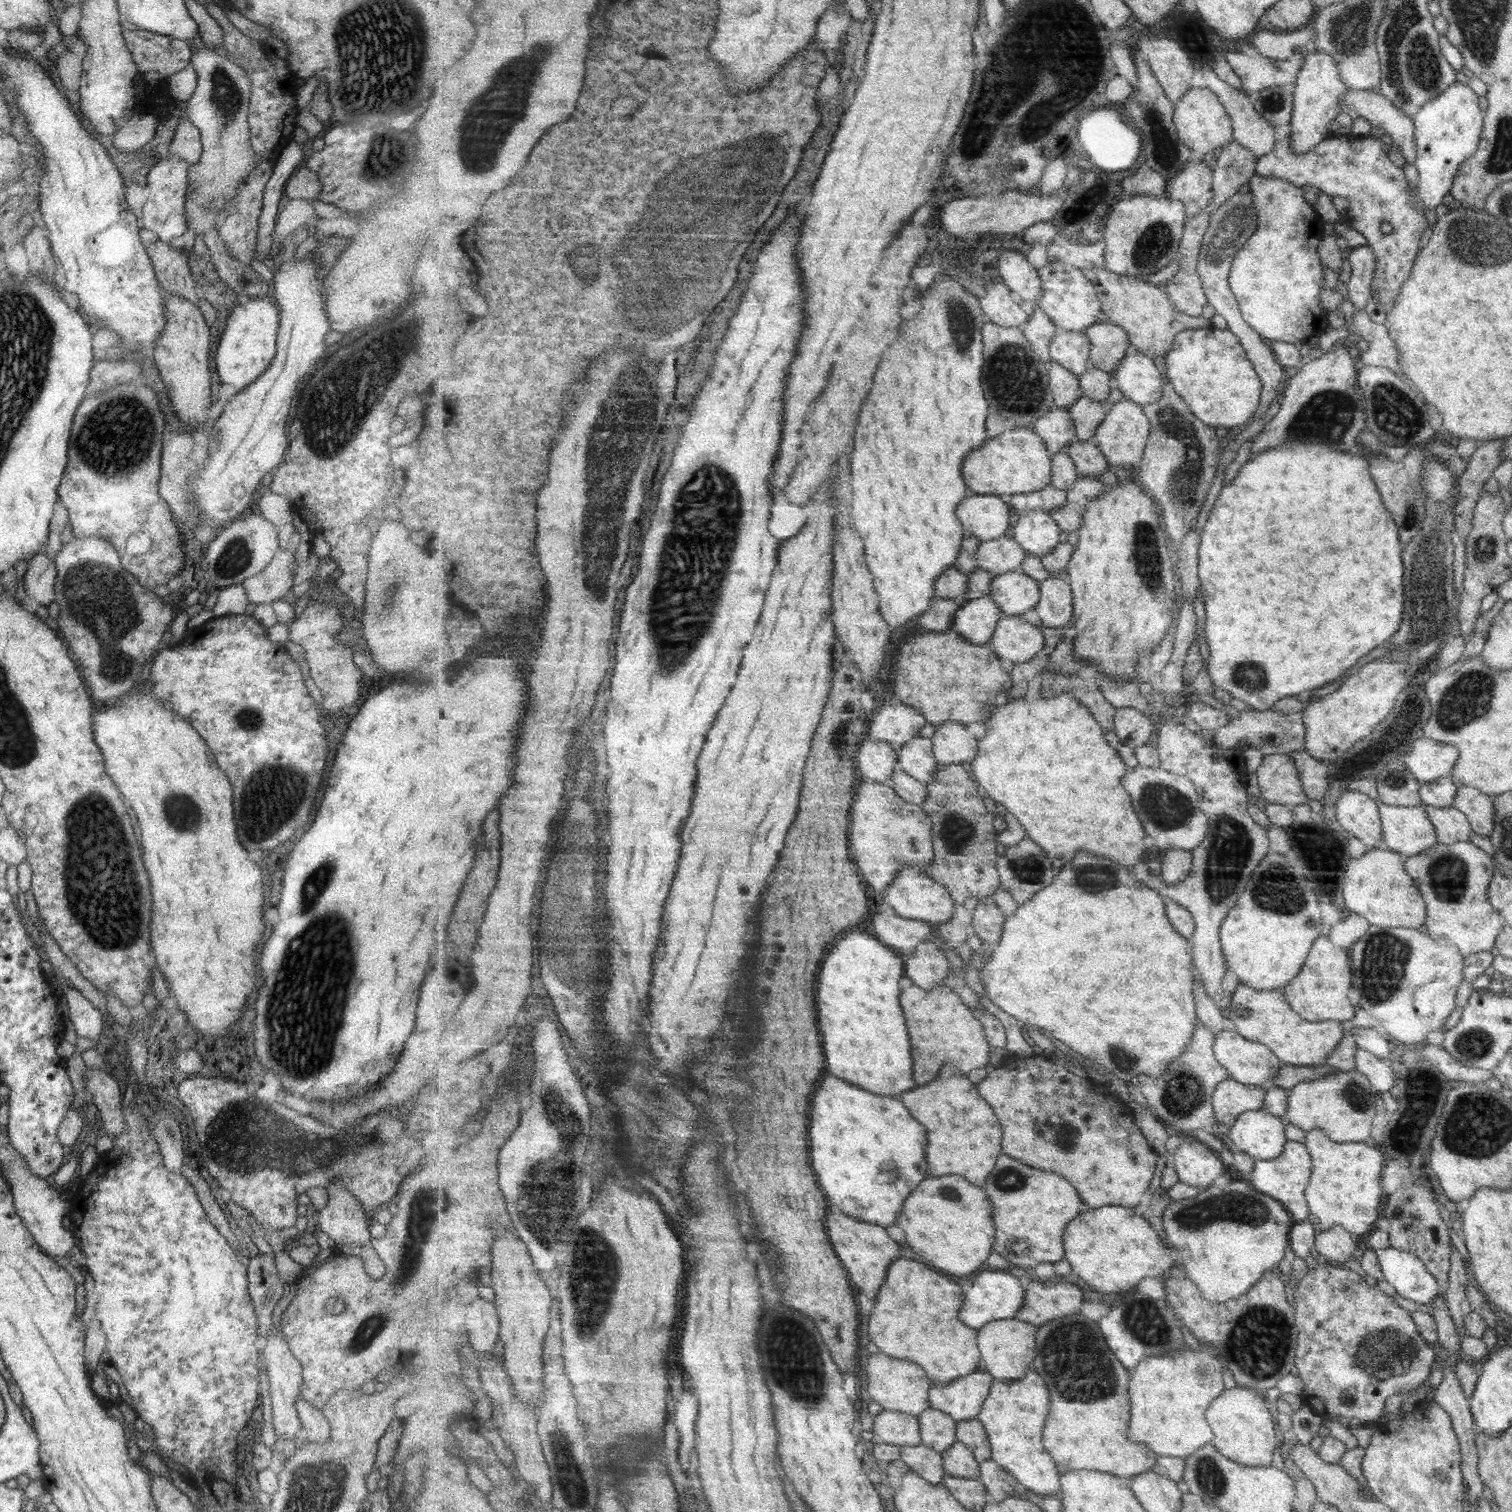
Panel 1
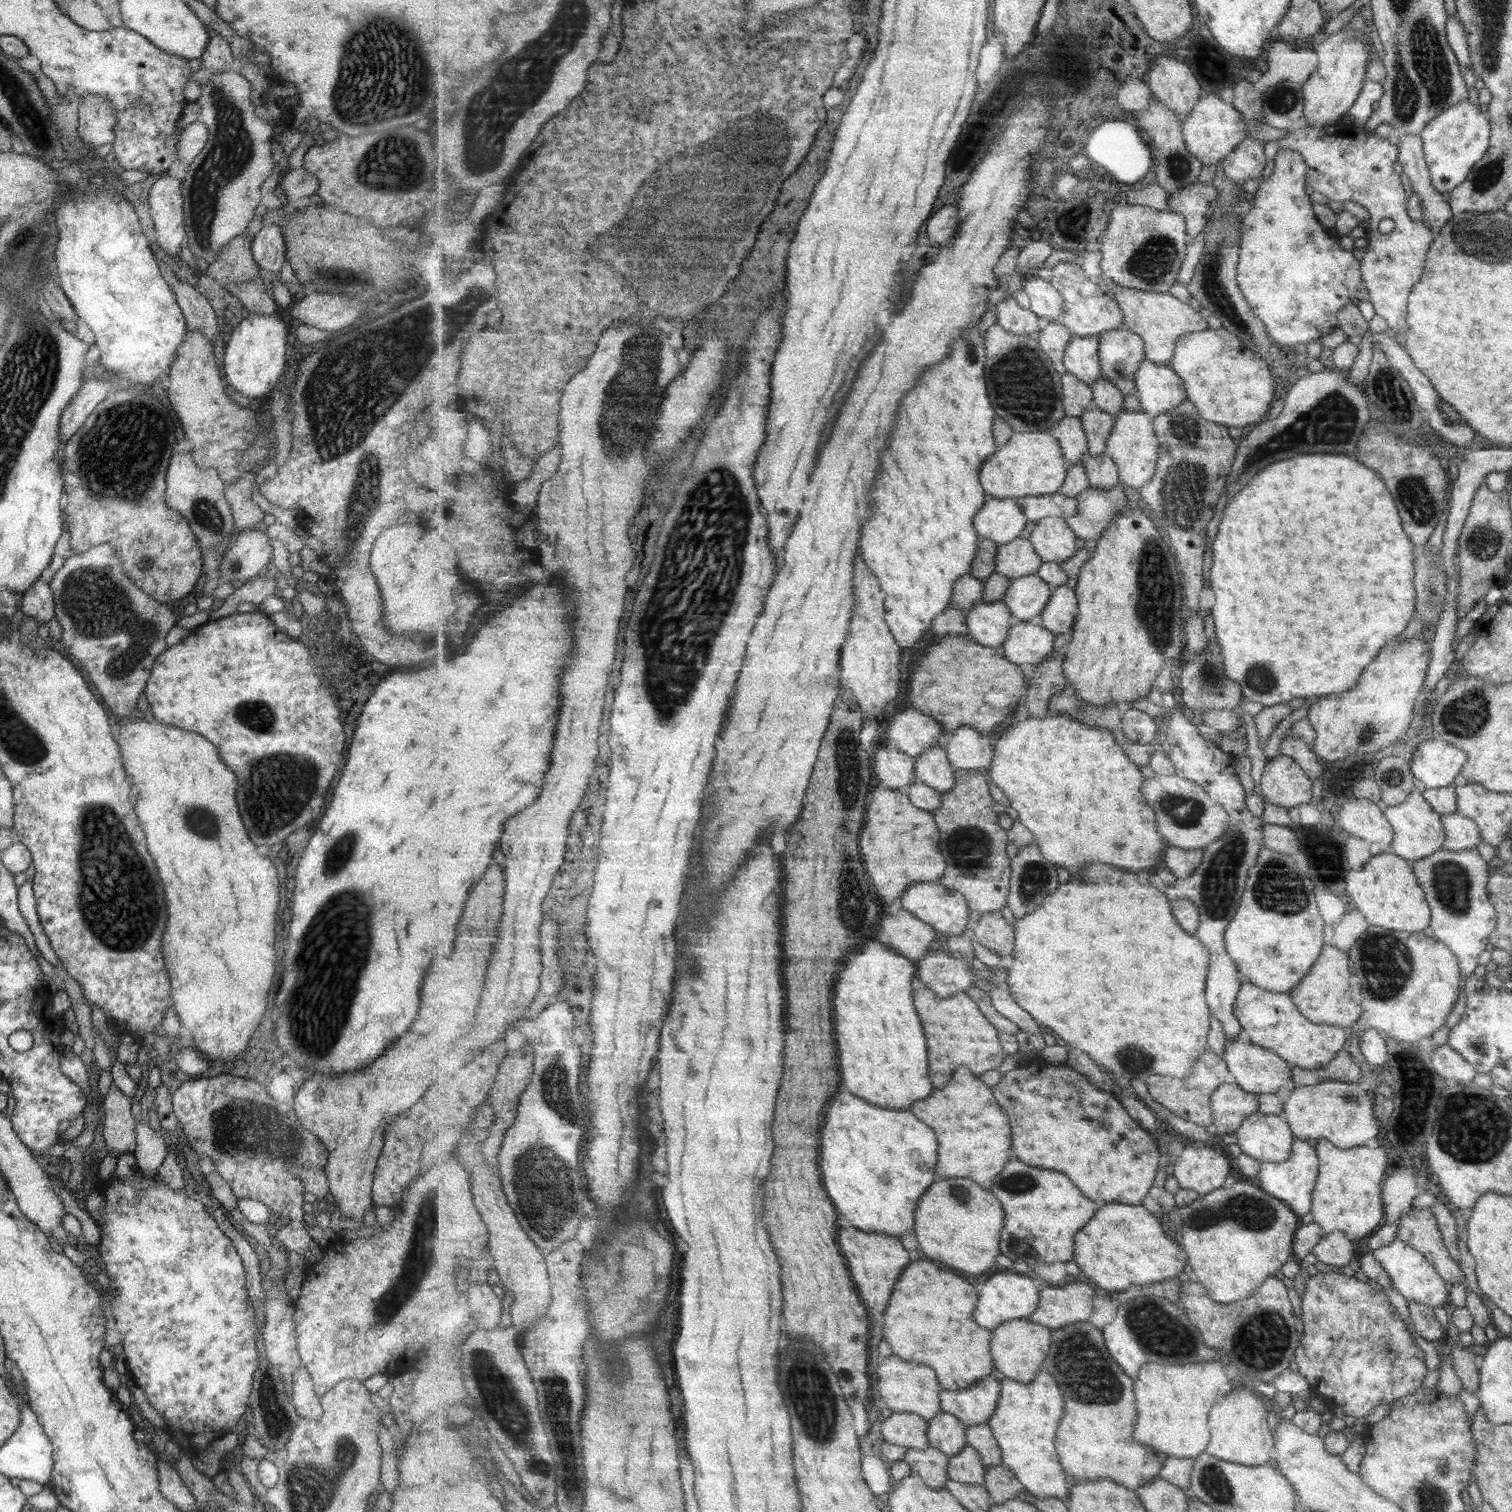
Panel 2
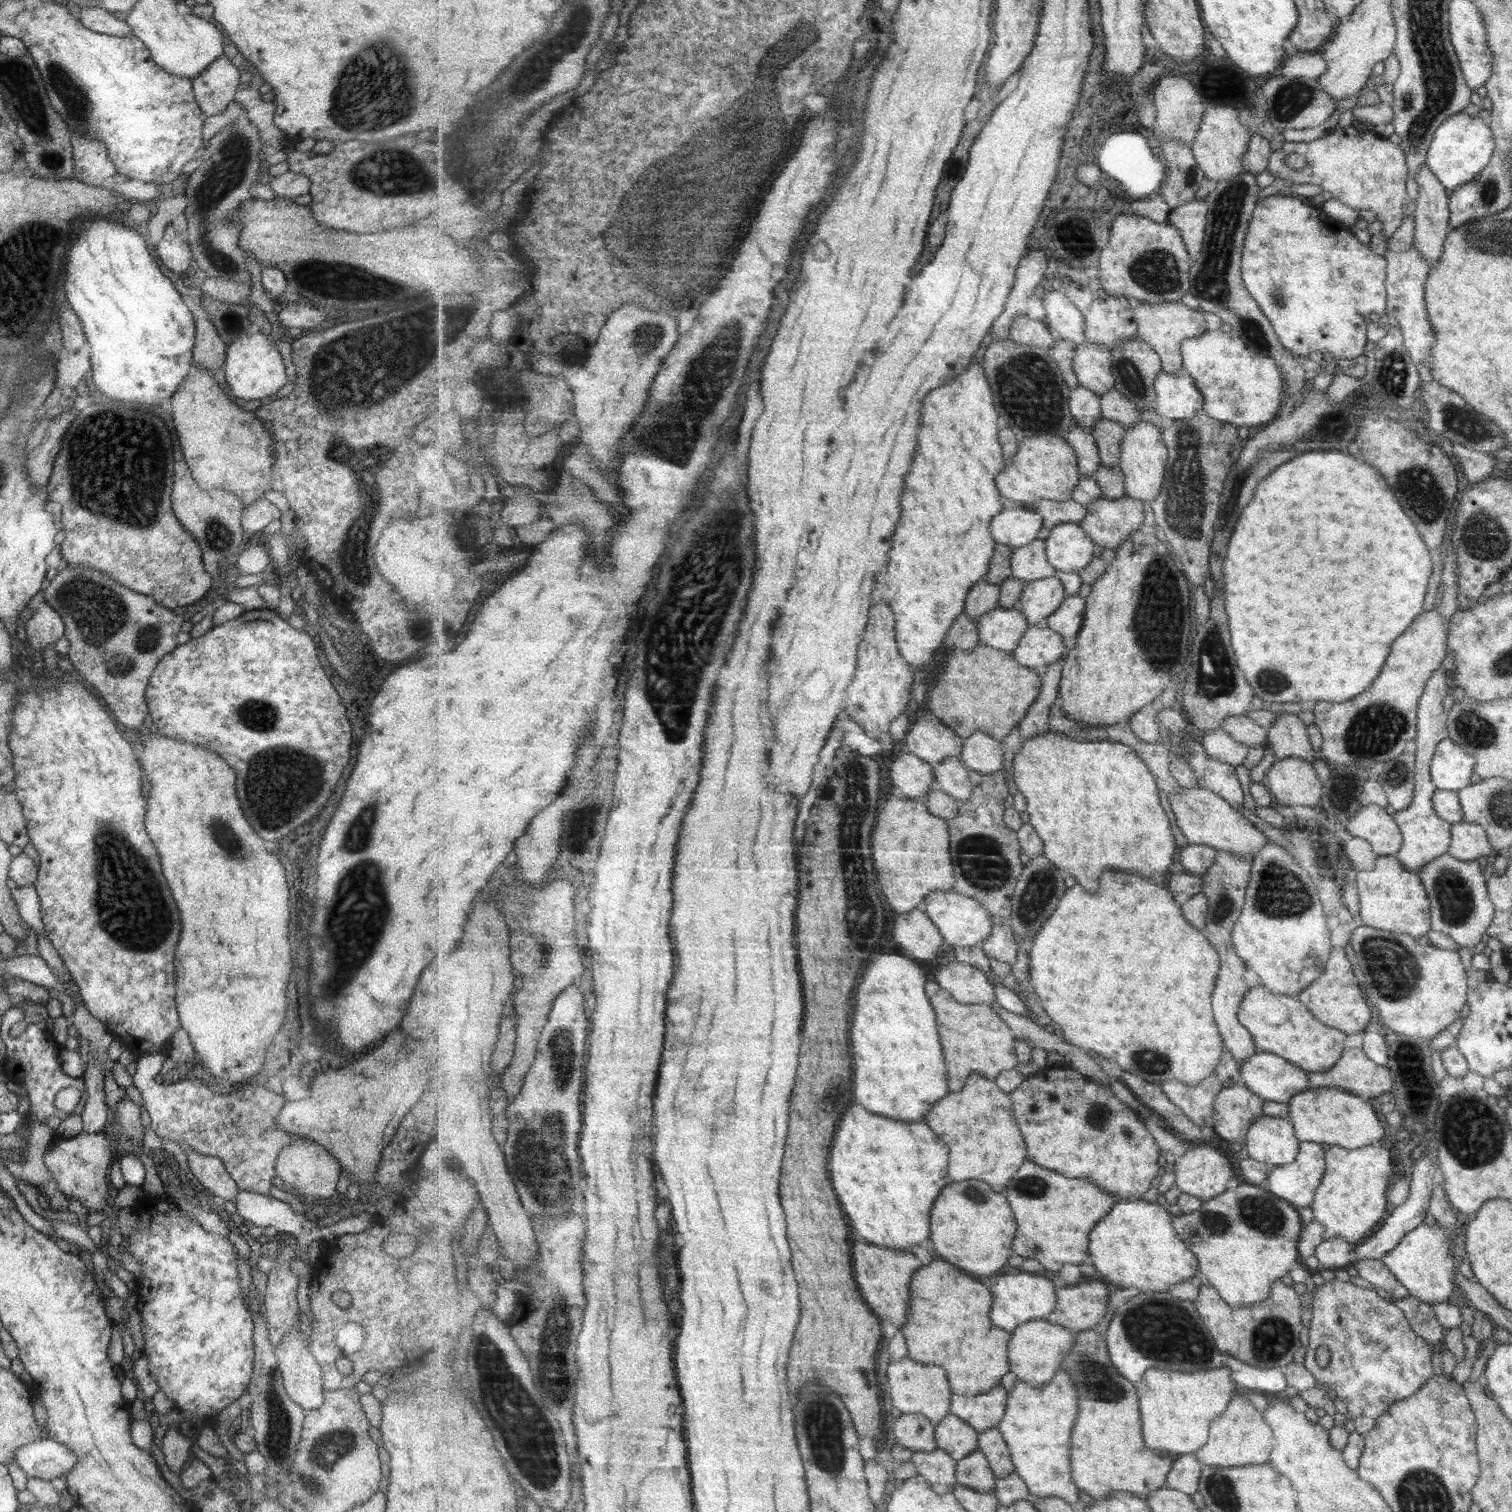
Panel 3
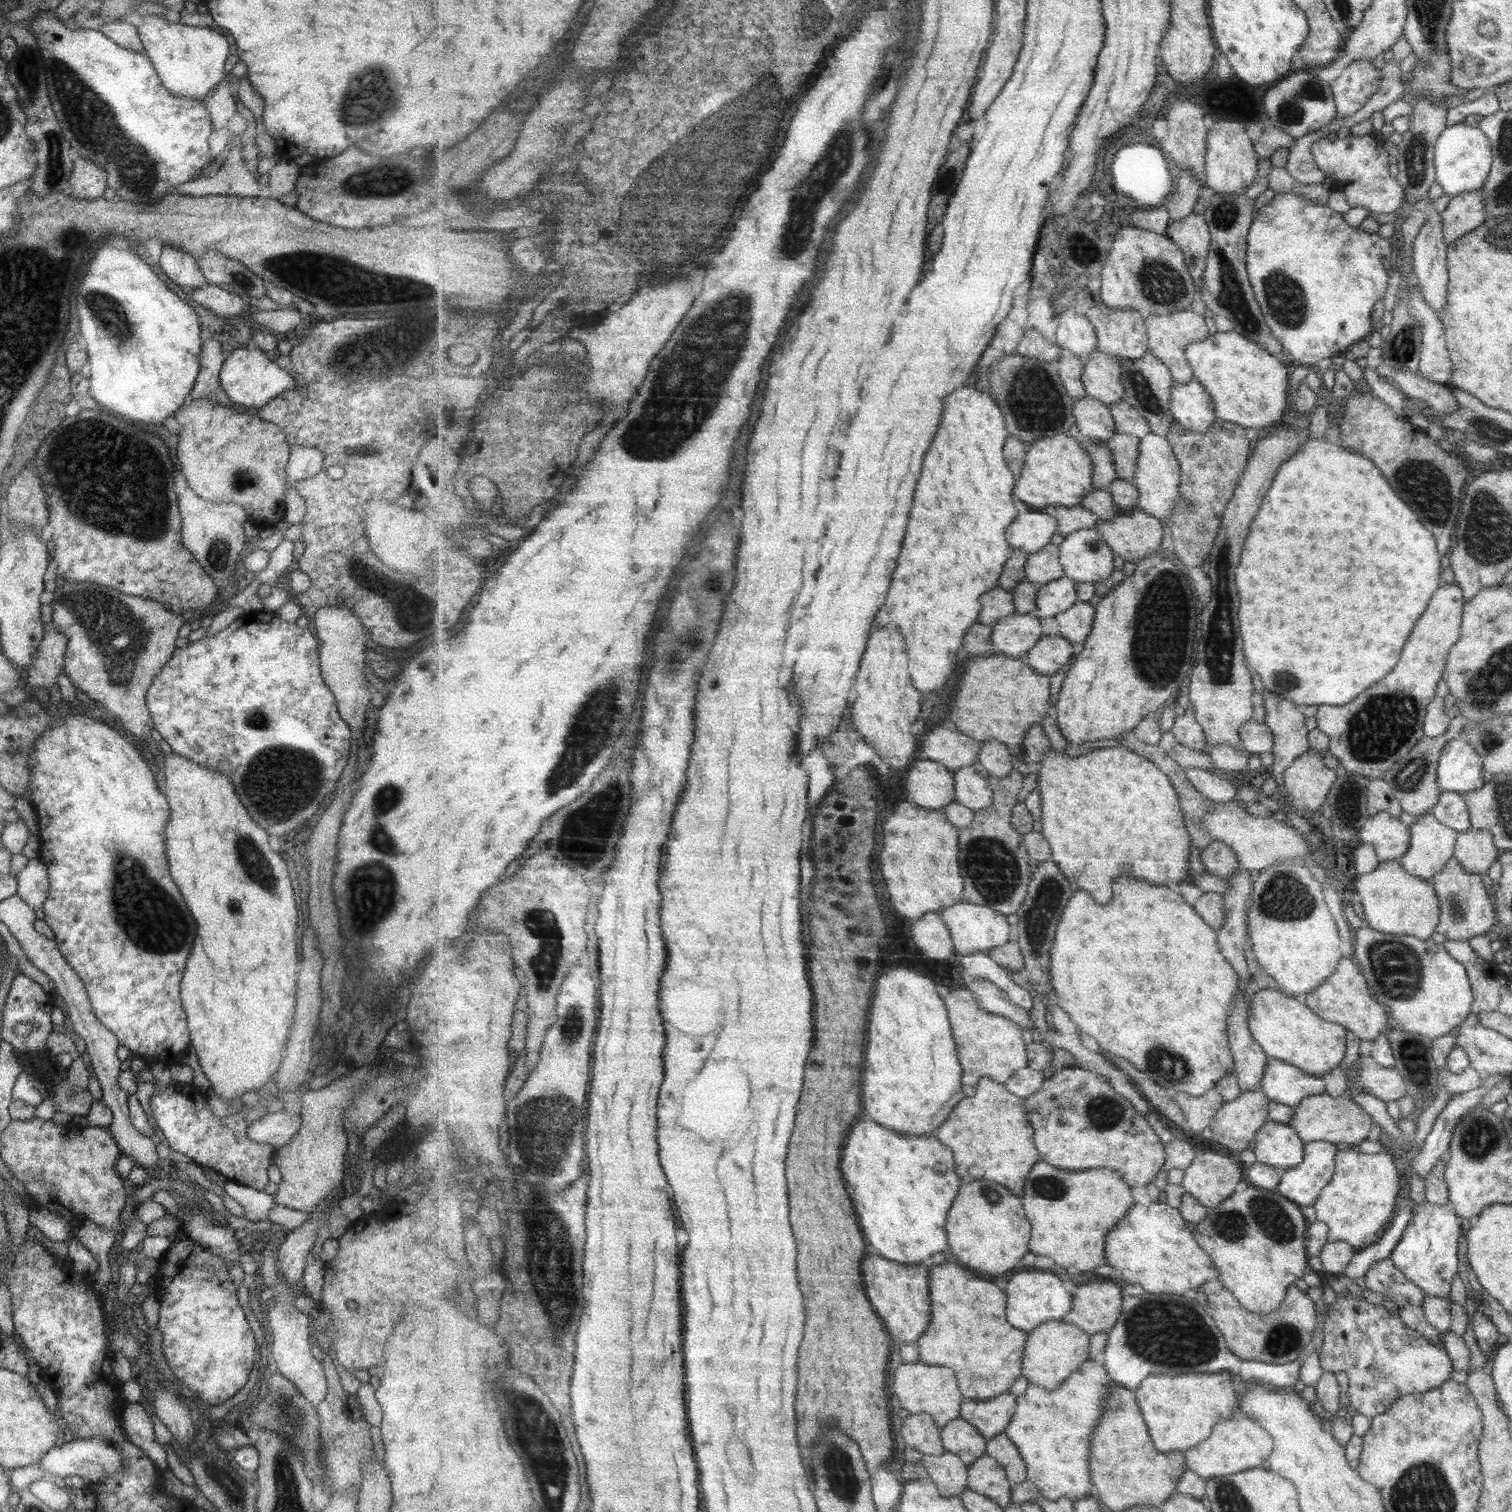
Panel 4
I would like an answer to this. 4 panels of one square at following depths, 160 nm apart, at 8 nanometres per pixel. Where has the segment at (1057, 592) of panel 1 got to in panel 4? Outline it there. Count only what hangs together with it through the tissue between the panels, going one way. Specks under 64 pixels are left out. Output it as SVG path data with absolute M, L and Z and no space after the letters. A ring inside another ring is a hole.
M1079 600L1073 609L1060 613L1055 617L1059 626L1059 634L1068 641L1083 645L1092 633L1096 608L1090 602Z

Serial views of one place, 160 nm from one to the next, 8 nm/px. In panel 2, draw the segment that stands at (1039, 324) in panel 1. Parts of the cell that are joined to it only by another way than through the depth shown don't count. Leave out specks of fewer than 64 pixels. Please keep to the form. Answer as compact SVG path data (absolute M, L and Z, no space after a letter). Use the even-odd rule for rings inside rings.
M1049 321L1049 324L1040 330L1038 341L1041 348L1048 354L1060 375L1065 375L1068 372L1064 363L1064 356L1072 335L1073 332L1062 322Z

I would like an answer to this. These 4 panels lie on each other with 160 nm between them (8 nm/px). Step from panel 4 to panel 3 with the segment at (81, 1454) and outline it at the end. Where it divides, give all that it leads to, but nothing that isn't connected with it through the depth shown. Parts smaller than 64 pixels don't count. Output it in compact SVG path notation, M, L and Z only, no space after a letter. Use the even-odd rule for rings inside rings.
M49 1438L25 1443L16 1449L12 1460L28 1477L44 1481L64 1476L77 1461L70 1448Z

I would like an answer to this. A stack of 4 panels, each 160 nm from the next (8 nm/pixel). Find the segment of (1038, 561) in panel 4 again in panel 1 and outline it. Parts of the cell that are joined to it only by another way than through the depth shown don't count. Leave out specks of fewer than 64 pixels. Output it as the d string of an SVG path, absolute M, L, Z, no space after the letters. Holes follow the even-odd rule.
M1004 536L991 541L981 541L977 558L980 567L994 576L1007 572L1022 572L1028 552L1013 537Z

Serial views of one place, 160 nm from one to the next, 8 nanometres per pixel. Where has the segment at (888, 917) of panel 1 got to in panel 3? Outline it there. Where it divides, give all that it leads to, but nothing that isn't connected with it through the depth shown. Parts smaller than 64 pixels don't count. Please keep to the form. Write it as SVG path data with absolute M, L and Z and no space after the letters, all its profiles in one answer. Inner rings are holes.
M916 908L911 912L895 916L897 922L893 934L905 952L919 960L937 958L937 952L943 946L944 936L924 908Z

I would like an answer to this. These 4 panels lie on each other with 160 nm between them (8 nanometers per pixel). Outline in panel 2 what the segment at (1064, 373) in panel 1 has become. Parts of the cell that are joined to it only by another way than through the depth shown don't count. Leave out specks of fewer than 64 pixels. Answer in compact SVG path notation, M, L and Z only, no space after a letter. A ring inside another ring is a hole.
M1066 372L1062 375L1064 390L1064 408L1066 414L1074 417L1083 416L1089 408L1093 407L1093 389L1085 384L1077 375Z

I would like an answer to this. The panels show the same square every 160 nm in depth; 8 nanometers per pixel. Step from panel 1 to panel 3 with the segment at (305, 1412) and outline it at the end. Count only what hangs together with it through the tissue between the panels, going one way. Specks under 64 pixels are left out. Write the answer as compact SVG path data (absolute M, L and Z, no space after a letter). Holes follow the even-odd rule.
M289 1329L273 1346L272 1351L287 1396L306 1412L322 1405L322 1394L325 1390L322 1387L322 1370L309 1352L308 1346L305 1346L304 1339L299 1329Z

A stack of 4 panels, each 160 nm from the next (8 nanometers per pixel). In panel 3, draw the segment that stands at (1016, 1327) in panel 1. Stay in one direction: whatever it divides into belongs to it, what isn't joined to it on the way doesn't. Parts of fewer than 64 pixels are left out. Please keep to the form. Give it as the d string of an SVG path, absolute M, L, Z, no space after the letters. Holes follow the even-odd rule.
M1047 1319L1032 1320L1019 1325L1017 1330L1011 1332L1009 1343L1009 1366L1023 1382L1041 1388L1047 1386L1061 1370L1064 1360L1073 1350L1076 1336L1073 1331L1063 1325L1053 1324Z

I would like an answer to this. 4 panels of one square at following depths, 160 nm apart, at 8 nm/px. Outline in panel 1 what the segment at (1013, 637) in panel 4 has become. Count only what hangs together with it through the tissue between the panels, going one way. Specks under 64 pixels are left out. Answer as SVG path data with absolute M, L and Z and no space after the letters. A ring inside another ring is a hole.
M990 595L971 601L961 601L956 610L953 630L975 645L989 645L996 634L997 623L1003 617L1001 607Z

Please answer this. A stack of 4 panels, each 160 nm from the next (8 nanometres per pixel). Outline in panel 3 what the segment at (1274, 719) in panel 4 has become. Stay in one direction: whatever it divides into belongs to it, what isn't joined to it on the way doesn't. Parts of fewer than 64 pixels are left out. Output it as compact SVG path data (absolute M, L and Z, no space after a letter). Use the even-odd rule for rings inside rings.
M1278 713L1266 730L1266 742L1276 760L1295 757L1312 763L1318 757L1308 742L1306 725L1297 714Z

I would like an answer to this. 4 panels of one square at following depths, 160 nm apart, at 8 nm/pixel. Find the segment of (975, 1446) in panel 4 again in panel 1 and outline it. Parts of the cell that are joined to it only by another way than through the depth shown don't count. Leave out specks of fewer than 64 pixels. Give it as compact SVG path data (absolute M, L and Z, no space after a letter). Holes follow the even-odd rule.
M932 1406L918 1418L923 1445L943 1453L958 1441L958 1421L945 1411Z

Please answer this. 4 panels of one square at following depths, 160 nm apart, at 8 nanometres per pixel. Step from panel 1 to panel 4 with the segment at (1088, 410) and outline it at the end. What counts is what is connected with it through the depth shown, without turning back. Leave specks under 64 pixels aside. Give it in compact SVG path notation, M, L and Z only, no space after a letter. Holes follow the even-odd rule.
M1115 433L1108 446L1112 450L1118 478L1135 484L1141 439L1131 434Z

